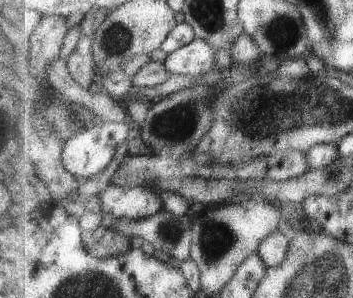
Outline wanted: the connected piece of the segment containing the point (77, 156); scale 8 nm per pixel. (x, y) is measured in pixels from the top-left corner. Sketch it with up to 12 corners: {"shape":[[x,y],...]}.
{"shape":[[104,122],[64,144],[64,167],[82,181],[100,174],[129,133]]}

